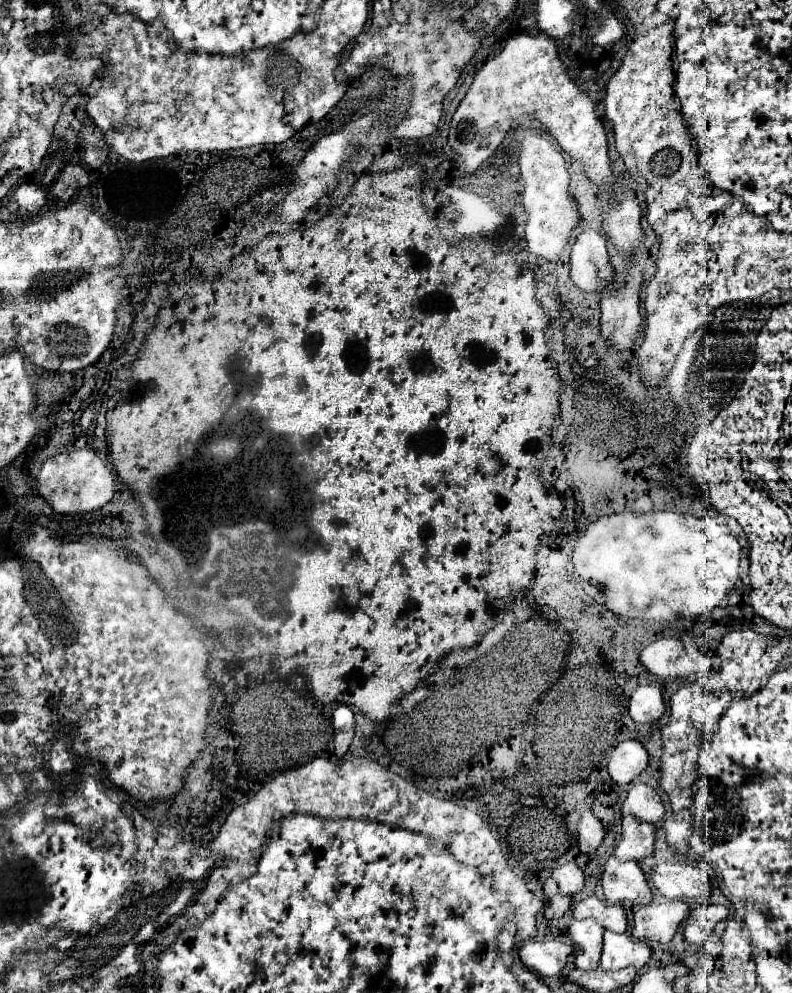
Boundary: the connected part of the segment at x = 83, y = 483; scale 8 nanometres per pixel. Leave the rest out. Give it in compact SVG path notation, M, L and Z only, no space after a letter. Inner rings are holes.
M83 448L49 458L39 474L39 492L59 514L91 512L105 506L113 498L115 494L113 480L115 472L111 472L91 448Z

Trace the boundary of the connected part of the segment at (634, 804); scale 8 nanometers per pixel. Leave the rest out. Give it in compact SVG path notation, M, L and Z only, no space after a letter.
M635 782L621 806L623 814L633 814L645 822L659 822L665 816L665 808L661 804L659 794L641 782Z

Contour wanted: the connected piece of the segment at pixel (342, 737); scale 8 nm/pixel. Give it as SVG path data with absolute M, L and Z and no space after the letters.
M339 706L333 712L333 730L335 730L335 754L343 756L355 736L355 720L349 706Z

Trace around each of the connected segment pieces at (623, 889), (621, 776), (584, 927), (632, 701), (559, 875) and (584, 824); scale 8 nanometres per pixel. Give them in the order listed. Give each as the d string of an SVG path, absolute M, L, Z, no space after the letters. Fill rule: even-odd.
M615 856L609 858L601 884L605 890L605 898L611 904L619 904L623 900L633 902L633 904L649 904L653 898L653 892L639 864L621 862Z
M623 740L615 746L615 750L609 756L607 770L615 784L627 786L635 778L639 778L641 772L645 772L649 766L649 754L641 742Z
M573 920L569 928L569 938L575 946L575 964L581 970L595 970L599 966L601 946L603 946L603 926L595 920Z
M657 684L639 686L629 698L629 716L635 722L649 724L659 720L665 714L665 702L661 696L661 688Z
M569 862L569 864L563 864L563 866L557 866L551 874L551 878L559 884L559 892L561 894L567 894L567 896L575 896L577 892L583 890L585 886L585 878L583 878L583 872L577 864Z
M591 810L585 812L579 820L579 850L593 854L601 846L603 838L605 838L605 828L601 820Z

